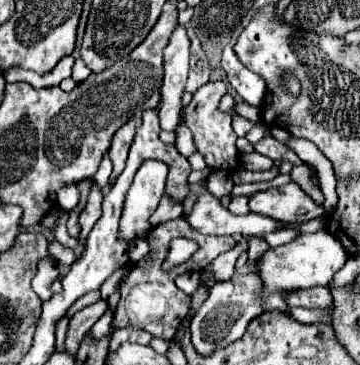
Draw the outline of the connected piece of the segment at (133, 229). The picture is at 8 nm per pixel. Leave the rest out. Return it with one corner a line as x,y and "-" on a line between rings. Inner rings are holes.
147,160
136,171
132,187
128,189
124,211
120,219
120,239
130,243
148,235
152,229
150,217
164,197
168,167
157,160

